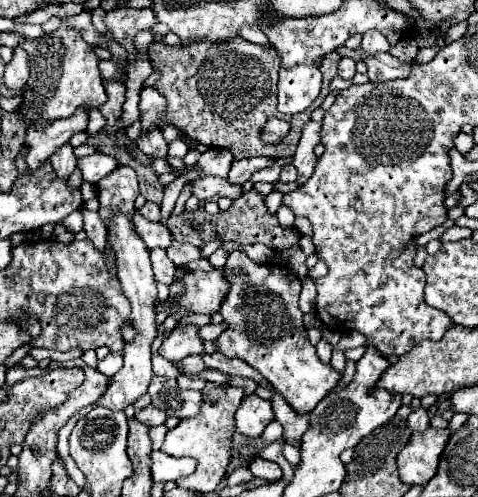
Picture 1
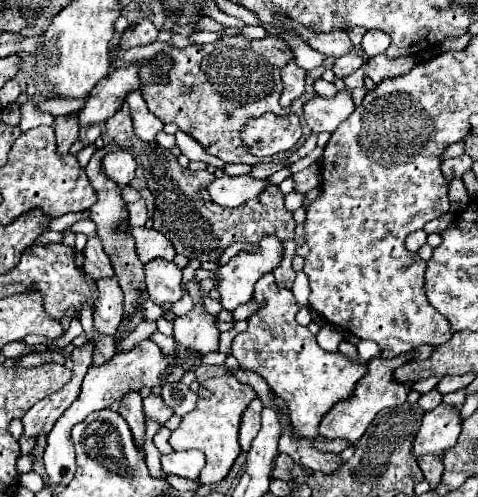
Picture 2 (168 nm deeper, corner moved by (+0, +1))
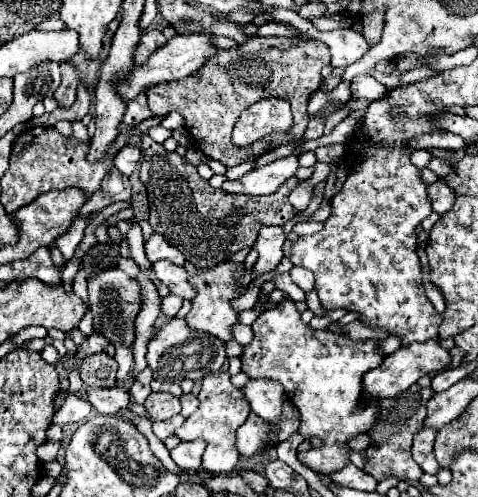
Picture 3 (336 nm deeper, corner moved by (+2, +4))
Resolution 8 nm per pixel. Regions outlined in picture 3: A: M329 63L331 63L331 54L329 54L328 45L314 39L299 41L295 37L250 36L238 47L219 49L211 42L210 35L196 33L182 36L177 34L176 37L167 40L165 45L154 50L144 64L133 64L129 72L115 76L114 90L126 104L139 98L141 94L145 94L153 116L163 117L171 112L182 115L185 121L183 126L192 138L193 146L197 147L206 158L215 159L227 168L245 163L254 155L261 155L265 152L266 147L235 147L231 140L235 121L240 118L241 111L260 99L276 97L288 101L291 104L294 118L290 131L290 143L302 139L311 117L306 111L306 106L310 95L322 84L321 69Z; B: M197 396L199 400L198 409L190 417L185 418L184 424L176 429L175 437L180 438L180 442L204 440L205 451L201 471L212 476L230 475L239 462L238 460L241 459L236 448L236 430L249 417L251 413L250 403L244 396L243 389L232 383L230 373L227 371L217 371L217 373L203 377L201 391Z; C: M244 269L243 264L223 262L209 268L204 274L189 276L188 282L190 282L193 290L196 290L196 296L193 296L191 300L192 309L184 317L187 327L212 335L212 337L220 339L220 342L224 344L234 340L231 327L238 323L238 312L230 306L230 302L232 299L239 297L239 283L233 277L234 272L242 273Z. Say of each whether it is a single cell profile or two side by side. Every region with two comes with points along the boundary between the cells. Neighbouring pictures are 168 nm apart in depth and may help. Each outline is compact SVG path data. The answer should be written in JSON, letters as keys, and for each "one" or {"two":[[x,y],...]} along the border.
{"A":{"two":[[217,48],[215,53],[194,72],[175,80],[151,86],[145,93]]},"B":"one","C":"one"}

